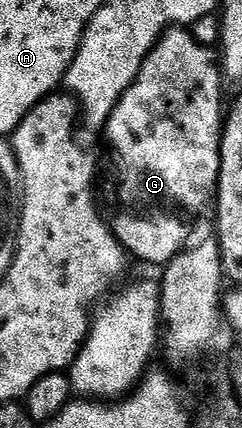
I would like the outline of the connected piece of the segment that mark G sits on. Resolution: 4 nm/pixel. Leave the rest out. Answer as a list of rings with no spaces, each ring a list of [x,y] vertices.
[[[177,26],[168,29],[160,41],[150,50],[150,54],[144,60],[136,80],[122,94],[122,98],[114,106],[106,125],[108,140],[112,143],[112,164],[116,167],[116,180],[120,183],[120,200],[124,203],[124,212],[116,217],[111,217],[110,227],[118,242],[124,247],[129,257],[145,260],[148,264],[160,264],[166,266],[174,257],[183,252],[193,243],[196,231],[204,219],[211,217],[214,212],[214,193],[220,182],[220,138],[222,135],[222,112],[220,116],[220,84],[222,85],[222,65],[217,53],[207,48],[192,36],[187,27]]]

